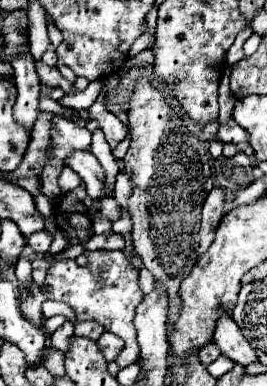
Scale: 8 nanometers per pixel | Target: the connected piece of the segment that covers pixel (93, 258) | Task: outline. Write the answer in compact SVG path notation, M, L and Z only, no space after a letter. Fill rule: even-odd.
M84 251L84 257L88 259L86 267L76 265L76 261L52 265L46 275L46 291L40 291L35 282L28 287L20 284L21 299L24 299L21 300L20 309L26 315L26 319L42 327L41 306L46 299L68 303L74 309L78 321L96 321L104 325L106 331L124 339L124 349L120 351L116 363L120 367L126 367L140 357L134 329L134 309L142 303L144 293L138 287L138 273L130 267L122 251Z

